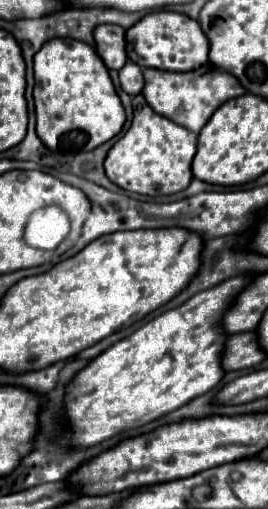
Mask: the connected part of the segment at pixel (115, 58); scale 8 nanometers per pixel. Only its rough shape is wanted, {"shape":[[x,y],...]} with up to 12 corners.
{"shape":[[95,28],[97,52],[107,68],[121,70],[127,62],[125,28]]}

